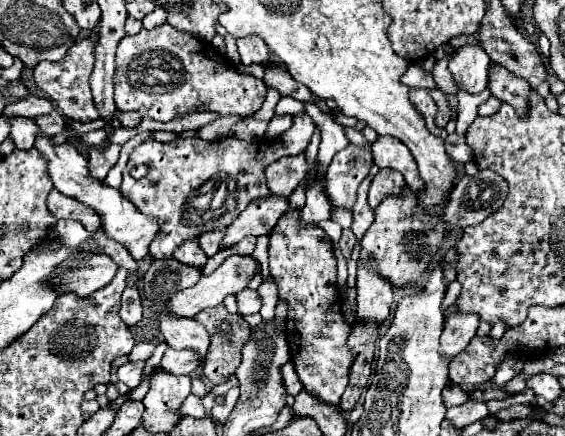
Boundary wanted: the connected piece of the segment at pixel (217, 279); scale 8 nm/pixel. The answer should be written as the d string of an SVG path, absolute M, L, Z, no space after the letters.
M229 256L229 258L225 258L225 262L213 274L201 276L201 280L195 286L173 294L169 298L169 302L165 304L165 310L179 316L179 318L195 318L201 310L221 304L225 296L237 294L243 288L247 288L247 282L253 278L255 270L257 270L257 266L255 266L255 260L251 256Z

